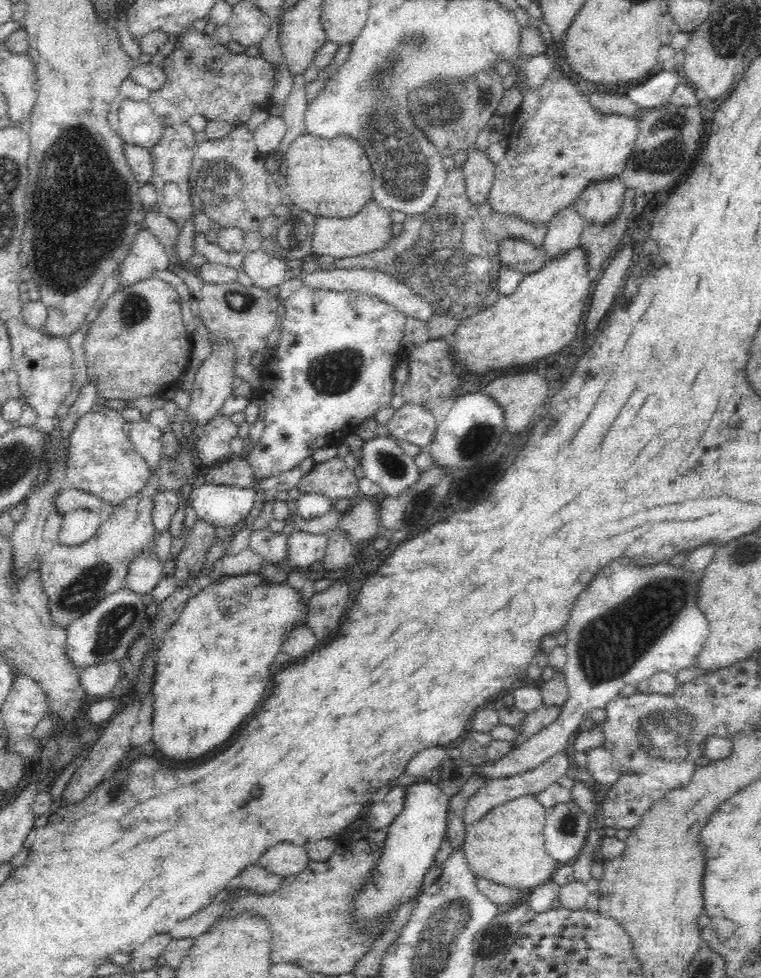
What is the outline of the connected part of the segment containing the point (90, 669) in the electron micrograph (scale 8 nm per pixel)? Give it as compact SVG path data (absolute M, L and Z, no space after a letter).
M118 661L92 664L80 670L81 687L87 696L106 695L119 686L121 675Z

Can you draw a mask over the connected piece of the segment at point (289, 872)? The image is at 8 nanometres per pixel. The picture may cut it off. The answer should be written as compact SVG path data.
M282 842L268 848L262 854L262 858L258 860L258 866L262 866L268 872L284 878L305 872L311 861L302 845Z

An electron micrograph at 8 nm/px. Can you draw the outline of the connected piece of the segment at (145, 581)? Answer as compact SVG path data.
M154 547L142 551L128 565L127 587L141 595L150 592L163 575L162 563Z

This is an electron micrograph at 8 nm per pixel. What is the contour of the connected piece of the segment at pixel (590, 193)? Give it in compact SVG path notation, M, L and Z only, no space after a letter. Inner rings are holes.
M619 177L596 181L582 189L574 209L586 224L605 225L620 212L626 189Z

